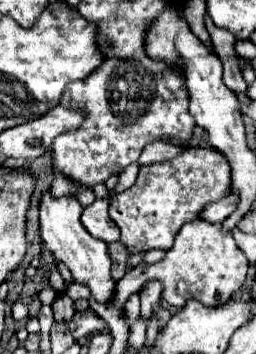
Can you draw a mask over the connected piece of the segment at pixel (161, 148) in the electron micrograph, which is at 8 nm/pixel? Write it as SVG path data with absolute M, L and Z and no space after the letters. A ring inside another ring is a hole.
M154 141L150 143L150 147L144 147L140 159L138 159L138 165L150 165L150 163L158 163L158 161L166 161L166 159L172 159L172 157L178 157L186 147L180 147L180 145L166 145L164 141Z

